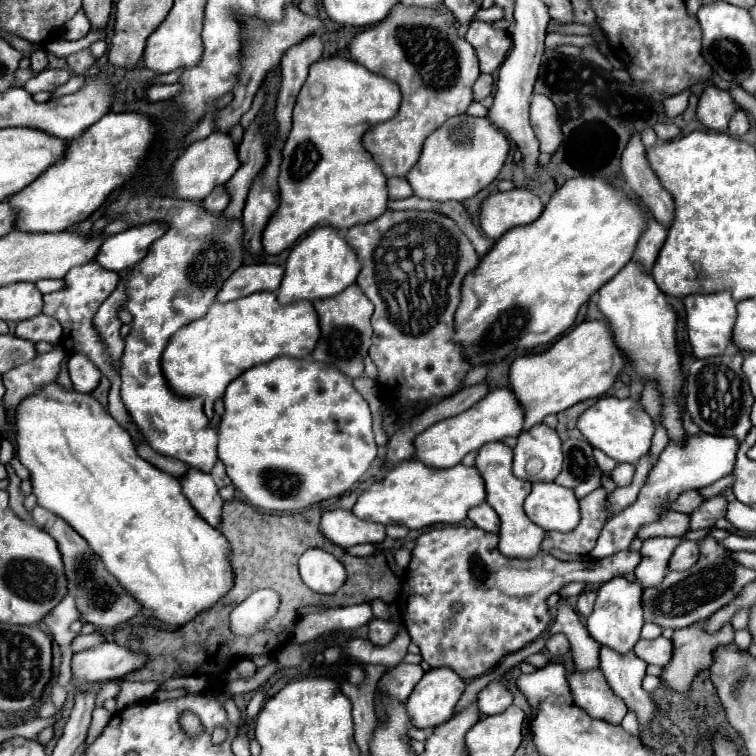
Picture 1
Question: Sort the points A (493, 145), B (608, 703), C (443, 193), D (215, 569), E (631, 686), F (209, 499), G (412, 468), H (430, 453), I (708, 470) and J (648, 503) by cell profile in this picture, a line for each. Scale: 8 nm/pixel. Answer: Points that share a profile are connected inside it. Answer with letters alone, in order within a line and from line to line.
A C
B
D
E
F
G
H
I J

